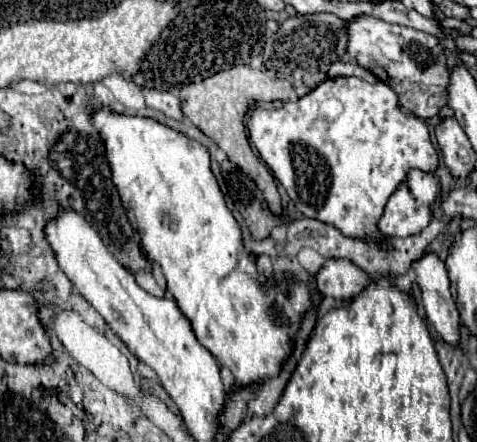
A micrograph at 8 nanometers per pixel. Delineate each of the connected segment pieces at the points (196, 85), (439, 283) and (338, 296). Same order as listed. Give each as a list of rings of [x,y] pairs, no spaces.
[[[233,66],[227,70],[221,70],[201,82],[191,82],[187,86],[181,88],[181,110],[183,114],[205,134],[209,136],[221,150],[225,150],[227,158],[239,166],[245,174],[249,174],[249,178],[255,180],[257,188],[263,190],[263,196],[271,208],[273,214],[281,214],[281,198],[277,192],[277,184],[273,174],[269,172],[269,168],[257,160],[257,156],[253,154],[249,140],[247,140],[247,132],[243,126],[243,116],[247,112],[247,108],[253,102],[273,102],[273,100],[297,100],[295,96],[295,88],[283,80],[283,78],[271,78],[261,70],[255,70],[251,66]]]
[[[425,254],[413,262],[417,272],[417,284],[421,288],[421,300],[427,312],[427,320],[437,336],[457,348],[459,346],[459,312],[449,292],[449,276],[445,264],[435,254]]]
[[[327,258],[321,270],[315,274],[315,286],[323,296],[333,296],[335,300],[351,300],[369,284],[369,276],[349,260]]]

